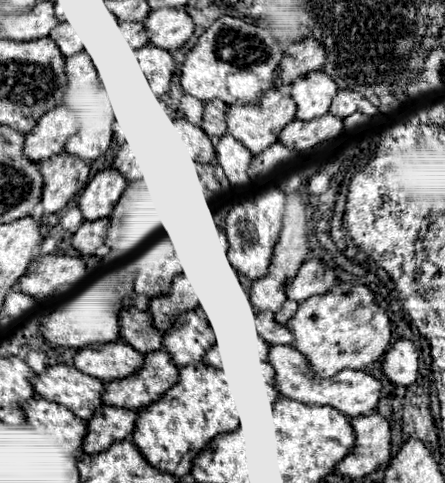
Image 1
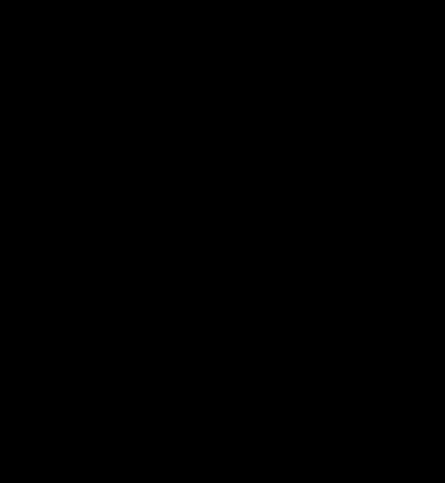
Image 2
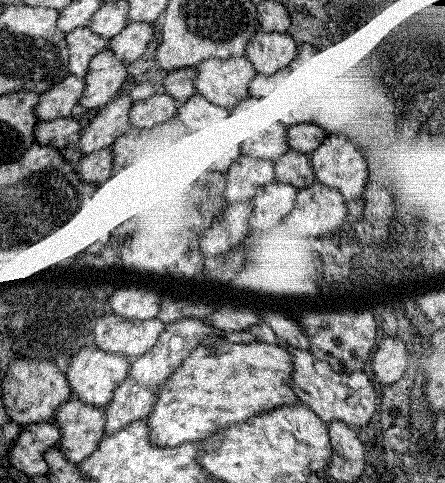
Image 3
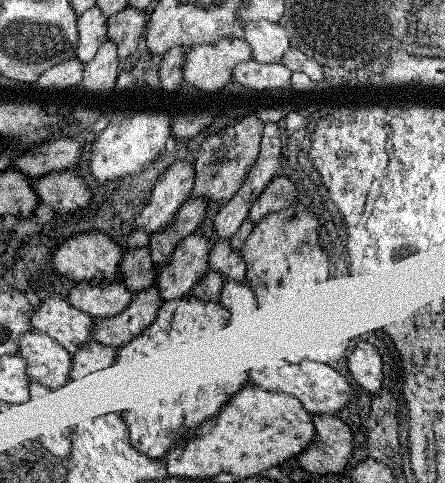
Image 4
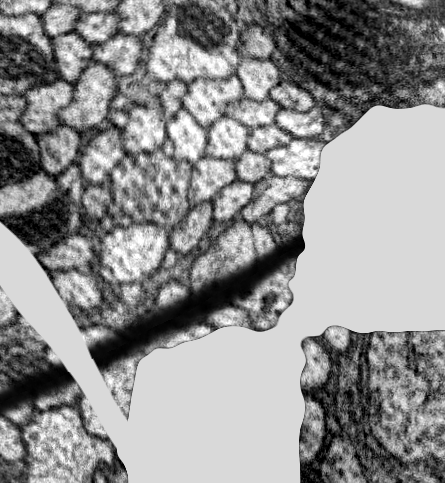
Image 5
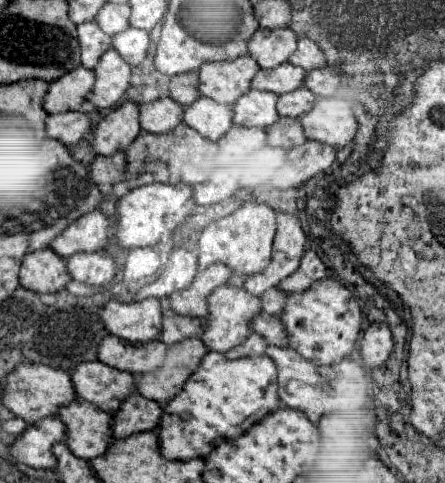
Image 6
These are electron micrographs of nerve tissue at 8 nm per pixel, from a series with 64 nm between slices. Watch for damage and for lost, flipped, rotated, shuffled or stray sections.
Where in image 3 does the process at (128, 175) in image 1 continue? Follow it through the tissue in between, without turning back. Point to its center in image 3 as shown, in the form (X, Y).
(150, 112)

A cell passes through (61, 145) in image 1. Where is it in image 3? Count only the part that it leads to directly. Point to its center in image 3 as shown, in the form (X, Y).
(56, 103)

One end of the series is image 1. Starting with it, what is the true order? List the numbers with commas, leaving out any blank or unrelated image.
1, 4, 5, 6, 3

